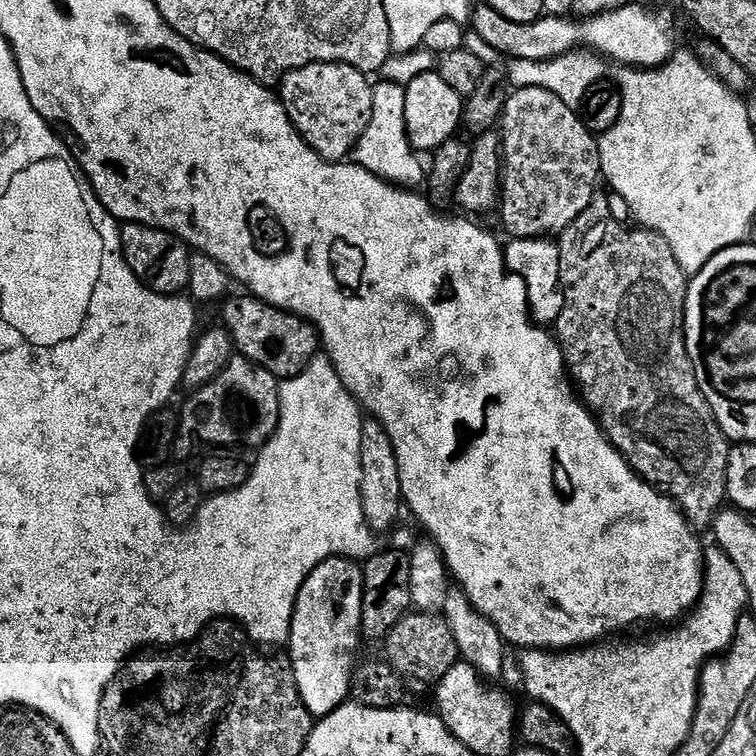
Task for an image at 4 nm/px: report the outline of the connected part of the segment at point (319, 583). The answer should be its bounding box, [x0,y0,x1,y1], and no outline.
[288,556,363,718]

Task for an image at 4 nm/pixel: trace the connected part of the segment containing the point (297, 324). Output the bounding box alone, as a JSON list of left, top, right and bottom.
[222,294,322,382]

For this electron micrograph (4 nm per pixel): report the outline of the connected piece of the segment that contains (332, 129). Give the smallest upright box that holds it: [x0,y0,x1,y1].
[278,64,374,162]

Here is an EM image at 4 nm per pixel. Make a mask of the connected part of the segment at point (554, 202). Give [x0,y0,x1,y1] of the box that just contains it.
[498,88,602,240]

